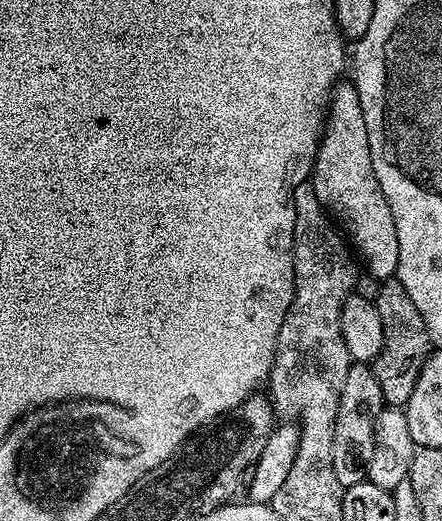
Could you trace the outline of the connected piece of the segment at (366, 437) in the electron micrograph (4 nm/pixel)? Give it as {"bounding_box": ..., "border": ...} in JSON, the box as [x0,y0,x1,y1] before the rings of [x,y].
{"bounding_box":[332,361,383,488],"border":[[[351,361],[348,376],[344,376],[344,388],[340,392],[340,406],[332,436],[332,468],[339,486],[345,488],[367,481],[366,466],[374,451],[374,420],[383,409],[380,384],[376,384],[373,369],[367,363]]]}

